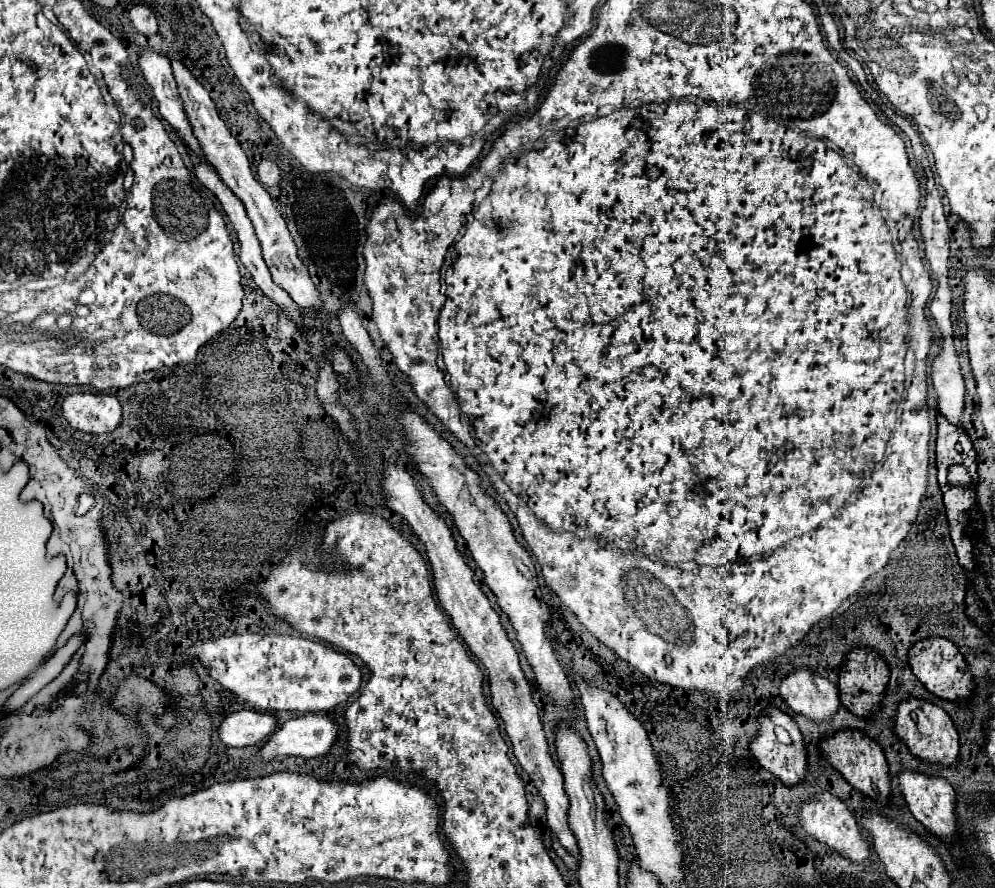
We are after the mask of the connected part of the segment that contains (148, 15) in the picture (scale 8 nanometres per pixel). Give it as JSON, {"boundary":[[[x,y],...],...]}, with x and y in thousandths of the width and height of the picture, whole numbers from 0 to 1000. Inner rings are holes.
{"boundary":[[[137,6],[131,10],[131,24],[133,28],[137,30],[137,35],[141,35],[143,39],[151,42],[151,39],[157,39],[159,35],[159,24],[157,24],[157,17],[153,15],[151,8],[147,6]]]}

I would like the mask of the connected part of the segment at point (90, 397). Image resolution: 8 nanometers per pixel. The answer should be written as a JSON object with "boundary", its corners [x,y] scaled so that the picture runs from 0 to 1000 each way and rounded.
{"boundary":[[[74,443],[62,454],[62,467],[72,483],[103,490],[115,485],[123,474],[123,458],[115,445]]]}

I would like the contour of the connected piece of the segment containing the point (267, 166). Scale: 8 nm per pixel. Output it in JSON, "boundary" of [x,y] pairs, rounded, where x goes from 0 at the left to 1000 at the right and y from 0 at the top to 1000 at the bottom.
{"boundary":[[[269,179],[261,181],[257,195],[259,195],[259,204],[265,211],[271,211],[271,208],[279,208],[281,206],[281,190],[279,190],[279,186],[275,181],[269,181]]]}

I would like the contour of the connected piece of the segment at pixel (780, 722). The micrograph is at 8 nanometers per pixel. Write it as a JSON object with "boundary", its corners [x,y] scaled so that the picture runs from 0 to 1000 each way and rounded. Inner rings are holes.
{"boundary":[[[772,796],[772,798],[768,801],[768,805],[762,810],[762,814],[764,814],[764,825],[762,825],[762,830],[754,837],[754,846],[758,848],[758,852],[762,855],[762,859],[764,859],[770,868],[774,868],[778,875],[782,875],[790,886],[796,886],[796,884],[806,882],[808,875],[810,875],[810,864],[812,864],[812,861],[810,861],[810,839],[808,839],[808,832],[806,832],[806,828],[804,828],[800,814],[796,812],[796,807],[790,805],[790,803],[786,803],[786,801],[782,801],[780,796]],[[782,819],[790,821],[790,825],[794,828],[796,837],[786,837],[786,834],[780,830],[780,821],[782,821]]]}

